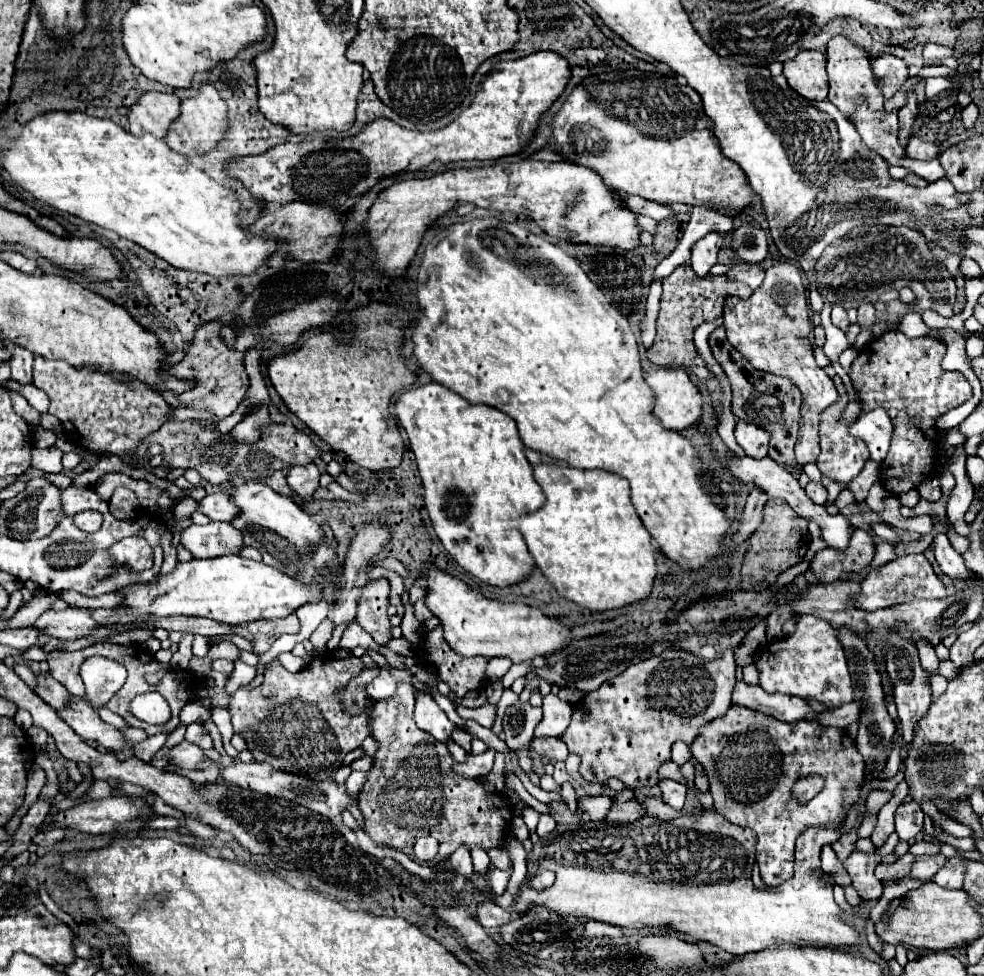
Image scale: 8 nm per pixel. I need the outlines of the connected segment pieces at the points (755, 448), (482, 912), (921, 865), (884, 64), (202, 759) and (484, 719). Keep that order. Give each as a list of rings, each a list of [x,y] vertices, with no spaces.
[[[739,421],[735,427],[735,439],[741,445],[741,449],[745,451],[745,455],[753,457],[753,459],[761,459],[767,455],[767,447],[769,447],[769,433],[761,431],[759,427]]]
[[[485,901],[477,907],[477,921],[485,929],[497,929],[503,923],[509,923],[513,919],[519,919],[519,915],[515,911],[505,911],[503,907],[497,907],[493,901]]]
[[[937,853],[937,855],[919,855],[919,857],[915,857],[915,861],[913,861],[911,871],[909,871],[907,877],[917,879],[917,881],[921,881],[925,885],[925,883],[933,881],[935,873],[945,865],[945,861],[947,859],[941,853]]]
[[[879,53],[871,59],[871,67],[875,71],[875,75],[881,81],[883,93],[885,97],[891,97],[909,77],[907,73],[907,65],[901,57],[895,57],[891,53]]]
[[[183,741],[181,745],[175,745],[175,747],[167,753],[167,759],[169,759],[169,763],[171,763],[177,771],[181,771],[181,769],[191,769],[191,771],[195,771],[195,769],[201,769],[201,765],[207,763],[207,761],[213,763],[213,761],[203,753],[201,747],[193,745],[193,743],[189,743],[189,741]]]
[[[485,703],[485,705],[479,707],[479,709],[467,709],[467,707],[463,707],[463,705],[457,705],[457,713],[459,713],[459,717],[463,717],[463,719],[473,719],[473,721],[477,721],[479,725],[491,729],[493,723],[495,723],[497,705]]]

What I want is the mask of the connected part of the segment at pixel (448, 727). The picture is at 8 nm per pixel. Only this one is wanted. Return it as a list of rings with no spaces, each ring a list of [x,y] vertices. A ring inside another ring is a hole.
[[[425,693],[415,703],[415,723],[419,729],[427,731],[441,743],[453,741],[453,731],[463,731],[459,725],[447,719],[447,715],[439,709],[439,705],[433,701],[429,693]]]

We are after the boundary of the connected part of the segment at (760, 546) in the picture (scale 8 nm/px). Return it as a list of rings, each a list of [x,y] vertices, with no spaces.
[[[769,499],[763,509],[763,521],[759,529],[749,537],[749,549],[745,553],[741,567],[741,583],[743,585],[753,585],[759,581],[773,583],[777,575],[783,573],[787,567],[803,561],[809,541],[811,537],[807,531],[807,521],[801,519],[783,499]]]

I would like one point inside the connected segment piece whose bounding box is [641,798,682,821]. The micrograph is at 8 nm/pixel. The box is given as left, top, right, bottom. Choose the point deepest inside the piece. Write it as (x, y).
(652, 807)

